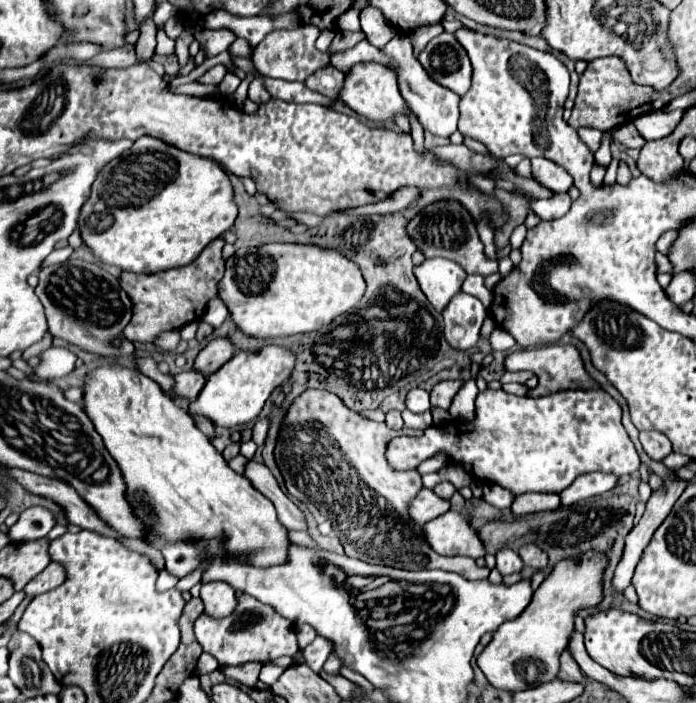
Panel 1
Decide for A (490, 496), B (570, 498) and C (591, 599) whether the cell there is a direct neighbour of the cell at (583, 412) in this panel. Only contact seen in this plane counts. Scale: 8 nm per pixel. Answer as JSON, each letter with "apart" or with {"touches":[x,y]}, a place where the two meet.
{"A":{"touches":[502,487]},"B":{"touches":[589,472]},"C":"apart"}

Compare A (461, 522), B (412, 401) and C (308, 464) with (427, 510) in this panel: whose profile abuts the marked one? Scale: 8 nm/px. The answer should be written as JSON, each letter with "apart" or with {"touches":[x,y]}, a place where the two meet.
{"A":{"touches":[435,517]},"B":"apart","C":{"touches":[408,510]}}

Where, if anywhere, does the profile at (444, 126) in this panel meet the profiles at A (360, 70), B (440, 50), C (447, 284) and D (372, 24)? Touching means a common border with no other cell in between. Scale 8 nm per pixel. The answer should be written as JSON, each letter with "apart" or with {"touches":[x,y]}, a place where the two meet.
{"A":{"touches":[400,89]},"B":{"touches":[435,80]},"C":"apart","D":{"touches":[389,40]}}

